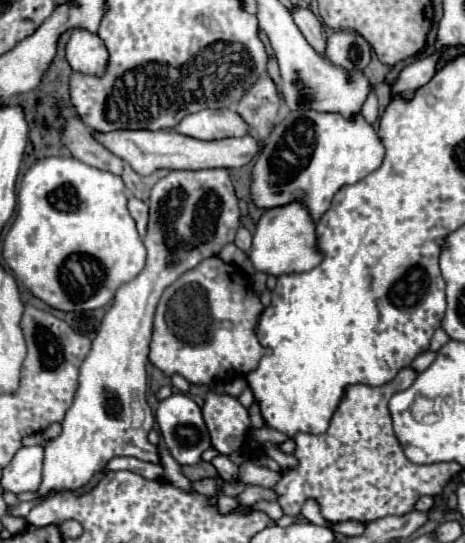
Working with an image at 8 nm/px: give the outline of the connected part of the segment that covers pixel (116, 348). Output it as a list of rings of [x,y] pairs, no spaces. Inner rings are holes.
[[[202,169],[202,171],[170,171],[160,179],[148,199],[150,217],[148,233],[144,237],[144,247],[148,251],[146,265],[132,281],[124,283],[106,311],[98,337],[92,341],[92,351],[80,367],[80,387],[74,397],[74,405],[62,421],[60,437],[46,445],[44,453],[44,477],[38,495],[44,497],[48,491],[74,491],[86,485],[94,473],[100,473],[104,465],[116,455],[130,455],[142,461],[158,463],[156,445],[150,445],[148,433],[154,425],[154,415],[146,403],[146,361],[148,343],[152,335],[152,319],[160,295],[170,287],[180,275],[194,269],[208,257],[216,257],[224,245],[234,241],[240,227],[240,207],[226,169]]]

